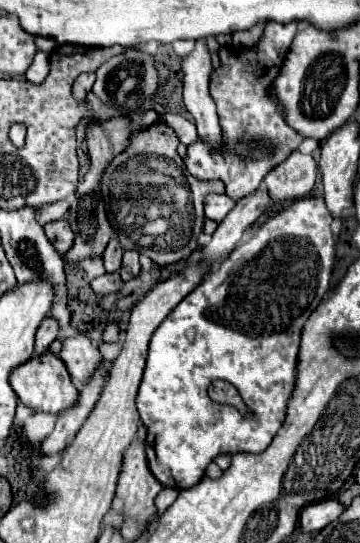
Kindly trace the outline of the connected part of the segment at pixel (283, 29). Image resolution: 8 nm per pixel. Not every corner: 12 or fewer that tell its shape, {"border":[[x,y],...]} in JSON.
{"border":[[266,21],[246,51],[218,49],[210,97],[226,145],[184,165],[234,201],[304,141],[270,85],[296,35]]}

